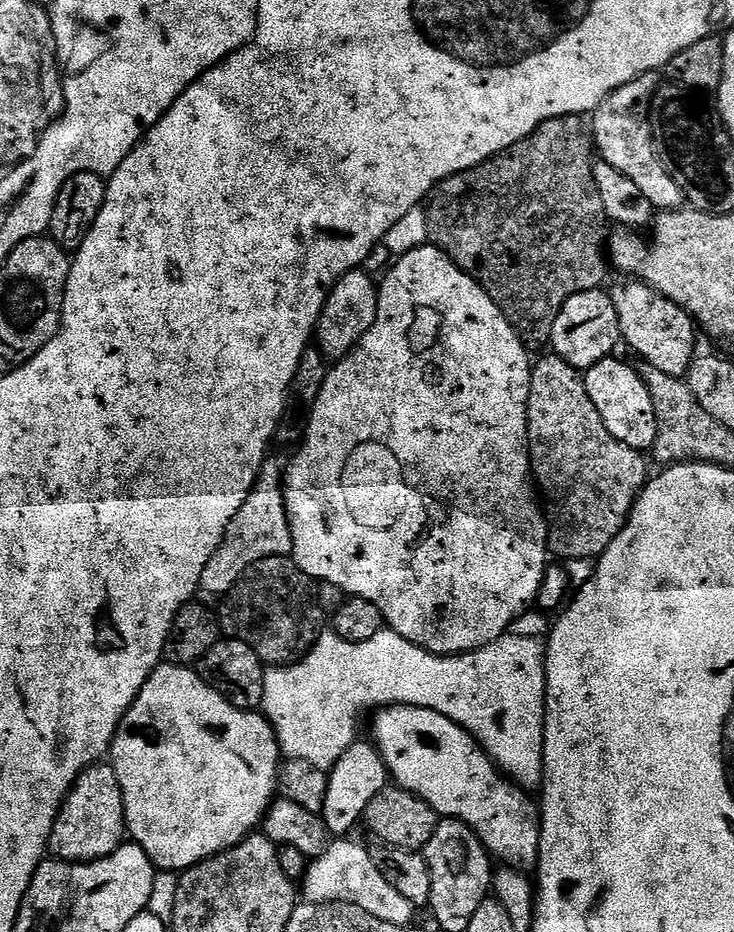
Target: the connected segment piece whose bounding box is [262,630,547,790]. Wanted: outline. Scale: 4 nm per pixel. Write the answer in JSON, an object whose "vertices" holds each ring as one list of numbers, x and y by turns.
{"vertices":[[335,630,320,633,318,642,296,664,272,666,264,673,263,715,276,732,280,751,287,759,305,760,331,770,342,754,358,739,356,727,367,708,393,706,434,710,462,726,488,753,505,776,525,790,539,789,544,778,545,654,542,640,514,633,505,634,490,646,460,656,437,656,385,630,361,644,343,640]]}

